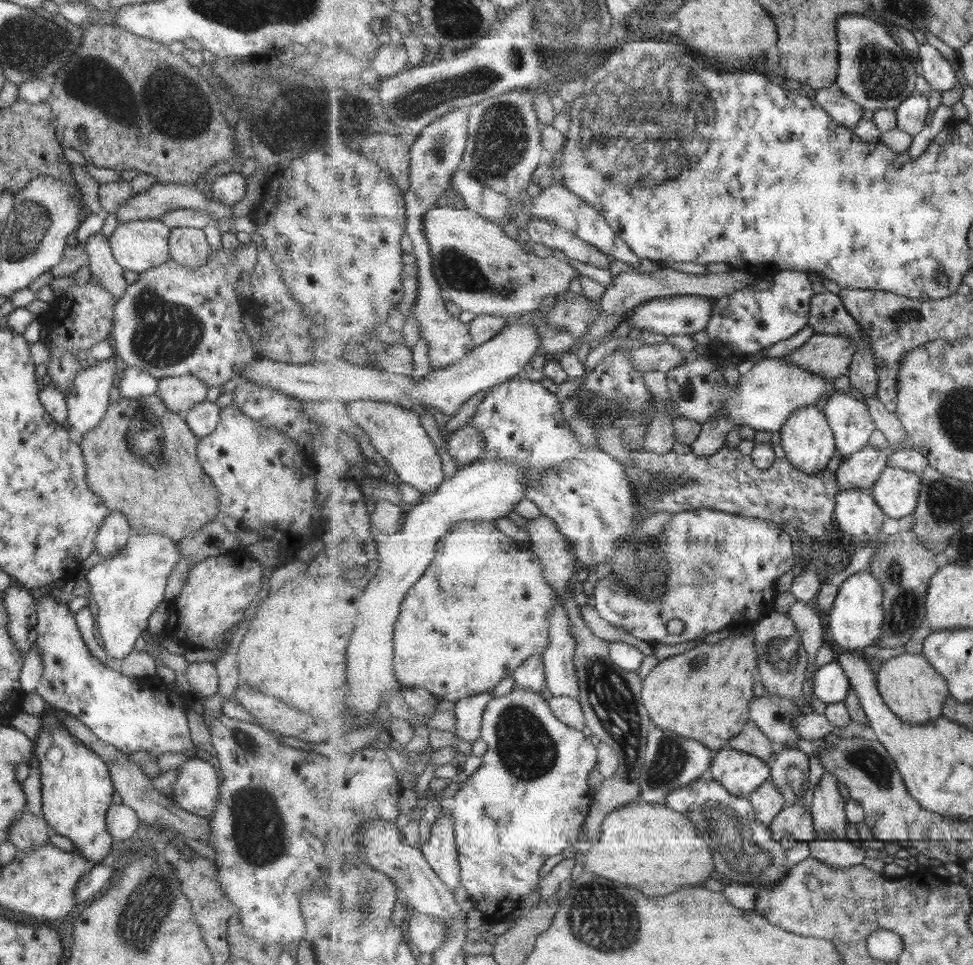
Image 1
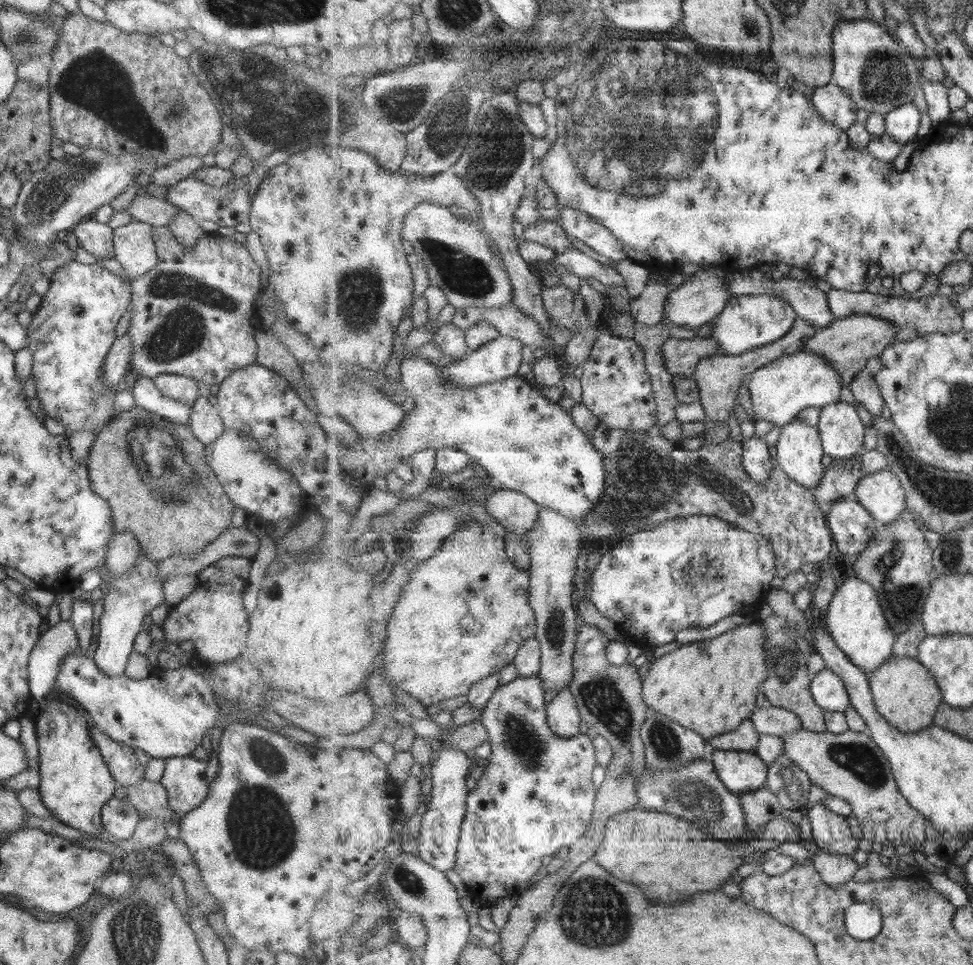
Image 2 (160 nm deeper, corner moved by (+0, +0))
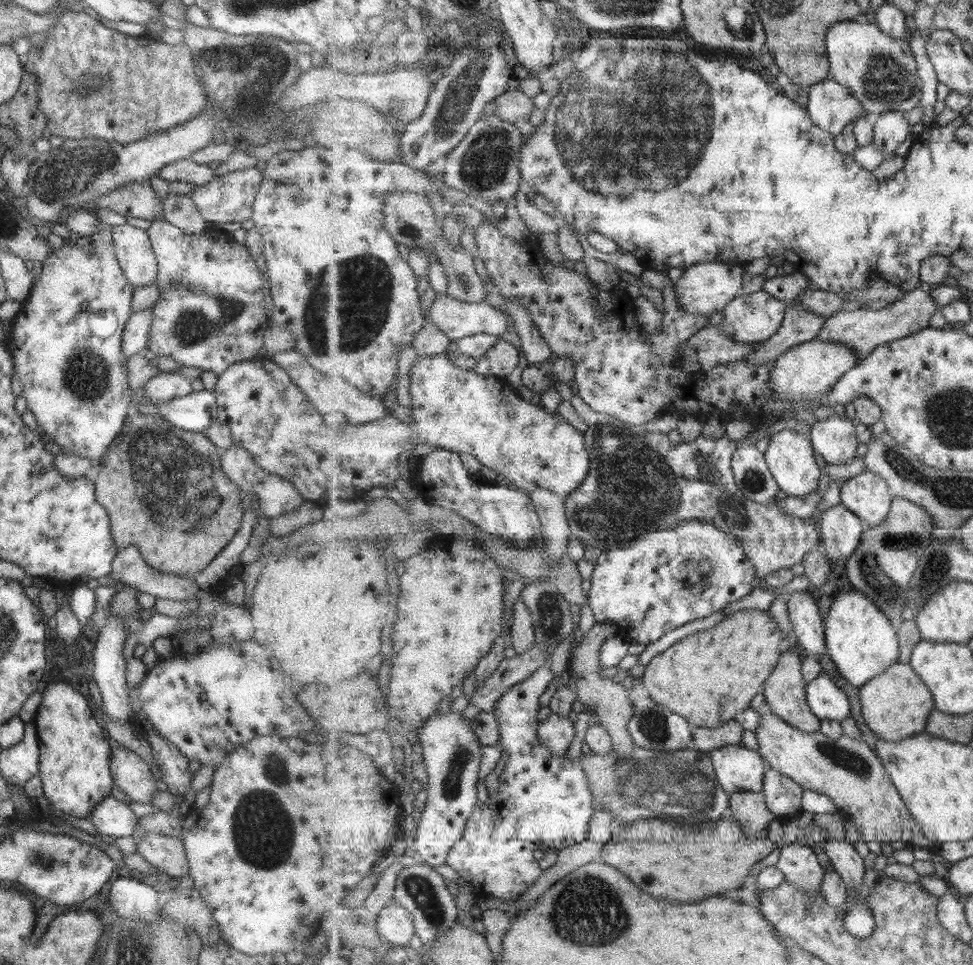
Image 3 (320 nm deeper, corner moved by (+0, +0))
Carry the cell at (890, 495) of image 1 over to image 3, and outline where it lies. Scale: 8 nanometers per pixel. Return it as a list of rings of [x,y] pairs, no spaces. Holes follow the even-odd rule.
[[[868,471],[845,482],[840,498],[840,504],[857,514],[867,527],[873,528],[886,521],[895,502],[887,479]]]

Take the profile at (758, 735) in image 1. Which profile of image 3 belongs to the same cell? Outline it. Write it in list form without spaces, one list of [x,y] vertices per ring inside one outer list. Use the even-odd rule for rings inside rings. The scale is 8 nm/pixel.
[[[733,720],[720,727],[693,726],[693,746],[698,751],[710,753],[721,746],[739,745],[743,742],[743,730],[746,728]]]

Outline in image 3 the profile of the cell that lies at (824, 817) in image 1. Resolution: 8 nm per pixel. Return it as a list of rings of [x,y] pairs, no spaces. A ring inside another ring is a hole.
[[[825,839],[820,846],[828,854],[833,869],[842,876],[847,888],[852,892],[864,890],[863,878],[867,866],[855,843]]]

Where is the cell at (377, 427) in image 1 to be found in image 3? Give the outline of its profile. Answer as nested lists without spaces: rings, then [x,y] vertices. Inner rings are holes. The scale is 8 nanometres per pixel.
[[[295,350],[278,352],[269,356],[277,366],[280,366],[290,378],[290,381],[305,395],[305,398],[322,414],[343,413],[351,423],[365,424],[375,420],[379,421],[387,417],[387,408],[383,404],[383,398],[367,394],[353,386],[342,375],[332,377],[315,370],[307,364],[307,361]]]

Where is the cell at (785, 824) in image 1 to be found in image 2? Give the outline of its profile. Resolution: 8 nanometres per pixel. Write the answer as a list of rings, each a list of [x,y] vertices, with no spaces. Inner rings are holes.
[[[633,809],[633,810],[626,810],[625,812],[621,812],[621,814],[616,814],[613,818],[611,818],[611,820],[608,822],[608,827],[607,827],[607,832],[606,832],[607,836],[605,836],[605,840],[602,840],[600,842],[601,846],[598,846],[597,848],[599,848],[599,850],[596,850],[596,853],[593,856],[593,860],[597,860],[597,862],[599,862],[599,864],[601,864],[601,866],[603,866],[603,868],[605,868],[605,870],[611,870],[611,874],[615,874],[615,876],[617,876],[617,878],[623,878],[623,880],[625,880],[625,882],[633,882],[633,884],[637,884],[637,887],[641,887],[643,888],[643,893],[645,894],[645,896],[647,896],[647,898],[659,898],[661,899],[661,897],[663,897],[665,900],[667,899],[667,903],[668,903],[668,897],[666,896],[677,896],[677,898],[679,898],[679,900],[685,900],[685,898],[689,898],[689,896],[693,896],[693,894],[695,894],[695,892],[707,892],[707,890],[717,890],[717,888],[721,888],[721,886],[723,886],[723,884],[725,884],[725,882],[727,882],[727,878],[729,878],[729,876],[733,876],[733,874],[735,874],[735,870],[737,870],[737,868],[739,868],[739,864],[743,864],[746,862],[746,858],[748,858],[748,856],[750,856],[750,854],[754,854],[754,852],[769,852],[769,853],[774,853],[774,850],[777,848],[777,846],[779,846],[780,842],[794,842],[794,843],[799,843],[802,842],[801,839],[801,832],[799,831],[799,827],[797,827],[797,825],[793,824],[793,822],[789,821],[789,819],[787,818],[787,814],[782,813],[779,816],[775,815],[773,817],[773,820],[771,820],[771,822],[769,822],[769,824],[767,824],[767,826],[764,828],[764,832],[762,833],[762,838],[758,838],[758,836],[751,836],[749,834],[747,834],[745,836],[745,839],[743,840],[737,840],[734,842],[730,842],[730,841],[725,841],[725,840],[711,840],[711,838],[703,838],[703,834],[699,834],[699,826],[695,826],[695,822],[687,822],[687,820],[683,820],[683,818],[677,818],[677,816],[673,816],[673,814],[661,814],[661,812],[655,812],[655,811],[651,811],[651,810],[641,810],[641,809]]]

